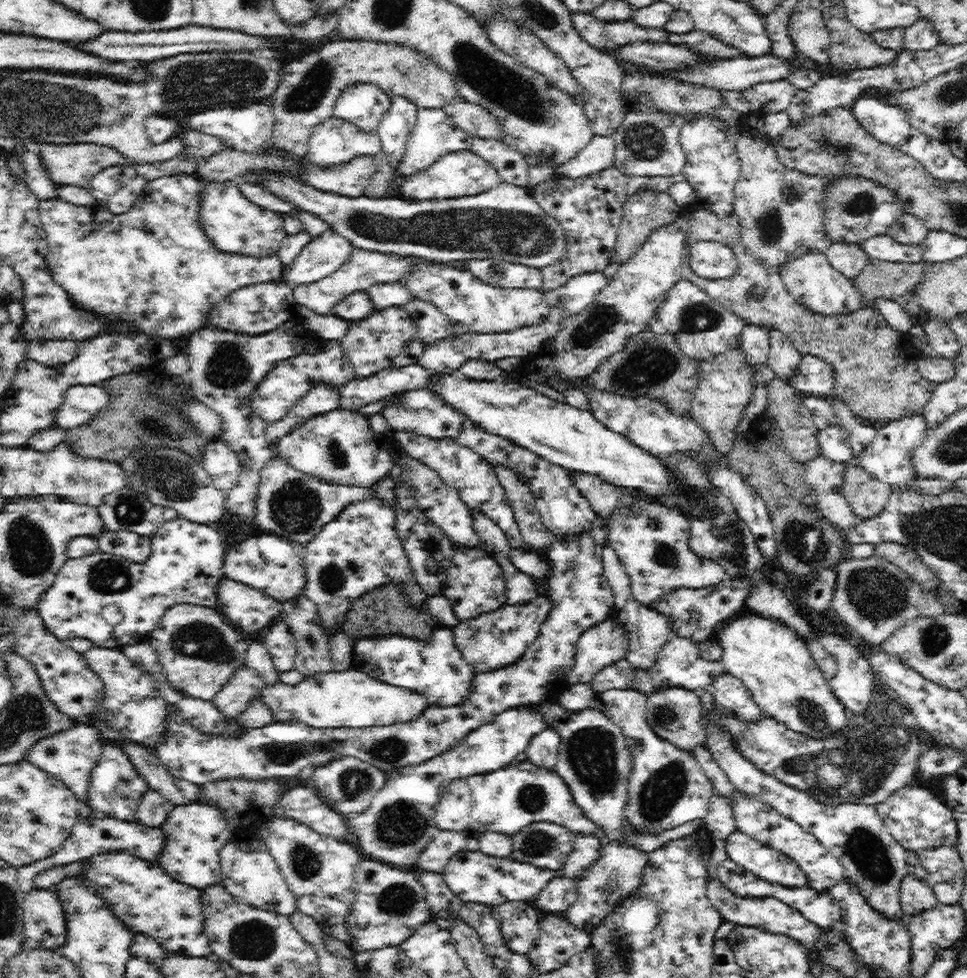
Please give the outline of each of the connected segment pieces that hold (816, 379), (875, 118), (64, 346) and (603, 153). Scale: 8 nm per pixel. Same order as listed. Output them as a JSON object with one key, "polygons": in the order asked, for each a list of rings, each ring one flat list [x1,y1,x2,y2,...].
{"polygons":[[[803,355,798,374,788,384,805,396,823,397,833,393,834,378,830,364,812,355]],[[867,95,858,97,850,105,856,122,859,122,876,140,898,149,915,131,907,112,895,104,885,103]],[[28,340,27,359,46,367,58,367,76,358,77,341,74,340]],[[594,135,575,157,553,166,554,174,566,178,582,178,606,170,614,164,616,145,611,136]]]}

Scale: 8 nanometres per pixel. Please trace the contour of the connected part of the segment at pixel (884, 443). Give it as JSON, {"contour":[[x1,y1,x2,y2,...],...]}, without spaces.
{"contour":[[912,414,886,423,877,431,876,438,870,442,864,452,854,456,848,463,865,468,876,480,889,484,892,488,903,488,918,479,918,475,912,470,913,450,924,443,927,430,926,418,923,414]]}

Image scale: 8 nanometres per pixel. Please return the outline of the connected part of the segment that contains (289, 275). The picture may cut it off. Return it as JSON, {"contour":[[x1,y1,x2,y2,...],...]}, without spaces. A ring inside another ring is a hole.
{"contour":[[327,229,313,237,295,260,283,268,279,280,290,287,322,280,346,264,352,250,354,246,350,241]]}

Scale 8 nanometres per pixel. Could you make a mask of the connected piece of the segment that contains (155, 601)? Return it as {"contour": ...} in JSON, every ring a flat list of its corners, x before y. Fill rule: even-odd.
{"contour":[[178,516,174,520,164,521,153,534,151,553,146,562,136,563,104,552,68,559,56,574,52,586,40,596,36,609,47,630,60,641,84,637,96,647,120,650,122,646,148,638,162,615,175,604,215,607,216,585,223,577,227,549,224,535,214,525,198,524]]}

